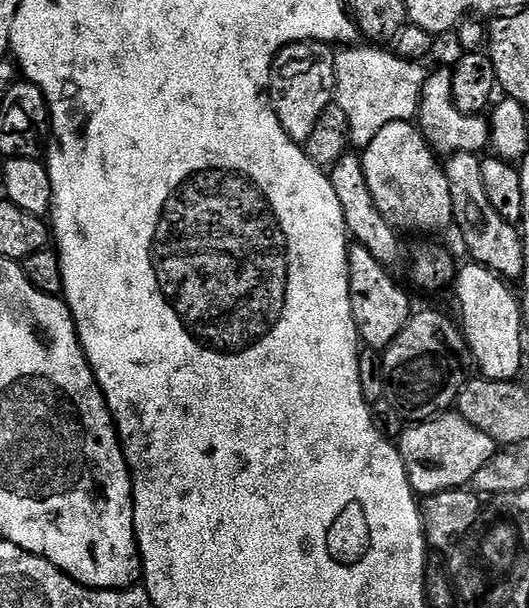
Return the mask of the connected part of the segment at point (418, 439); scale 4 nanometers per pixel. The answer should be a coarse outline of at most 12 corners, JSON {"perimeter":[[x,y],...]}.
{"perimeter":[[463,413],[409,425],[399,465],[417,495],[467,487],[498,443]]}

